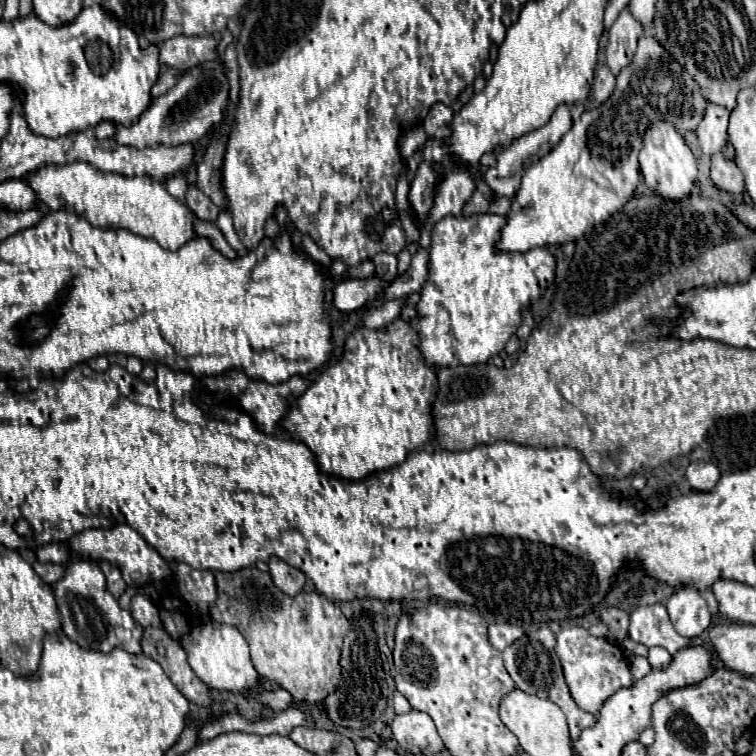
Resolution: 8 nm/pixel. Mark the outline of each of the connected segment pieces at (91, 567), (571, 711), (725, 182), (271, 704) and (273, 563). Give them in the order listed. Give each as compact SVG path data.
M81 557L71 559L71 563L65 567L63 579L53 585L53 593L61 613L61 627L65 635L79 647L101 653L109 653L115 647L121 647L133 655L141 653L143 627L131 617L129 611L119 607L113 595L109 595L105 587L105 575L95 561Z
M541 627L535 633L527 633L521 639L517 639L513 645L509 645L503 651L503 661L505 661L505 669L509 671L511 679L515 681L515 685L521 691L537 695L541 699L549 699L561 707L561 711L567 715L567 723L569 723L570 736L573 741L578 739L581 729L593 727L597 723L595 715L579 709L577 703L573 701L569 687L565 683L565 677L563 677L559 657L555 653L555 635L553 635L553 631L549 631L549 627Z
M715 153L711 157L711 179L719 189L731 195L741 195L745 189L741 169L737 167L735 161L727 159L723 153Z
M279 689L279 691L273 691L273 693L263 693L259 699L261 699L273 713L285 711L285 709L291 705L291 701L293 701L293 697L291 697L285 689Z
M279 557L269 559L269 573L271 573L271 579L273 579L275 587L285 591L287 595L297 595L303 589L305 575L299 569L281 561Z

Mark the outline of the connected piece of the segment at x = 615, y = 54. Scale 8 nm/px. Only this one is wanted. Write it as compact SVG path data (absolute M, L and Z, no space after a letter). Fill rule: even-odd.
M625 7L609 29L609 43L605 49L607 65L615 75L631 63L637 51L637 43L643 35L645 29L641 27L641 23L637 23L637 19L633 19L633 13Z

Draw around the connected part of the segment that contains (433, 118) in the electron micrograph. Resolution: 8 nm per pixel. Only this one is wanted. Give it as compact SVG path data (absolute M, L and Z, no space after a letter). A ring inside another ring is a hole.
M443 103L433 105L429 115L425 117L425 133L427 133L427 137L439 137L439 139L449 137L451 119L453 119L453 111L447 105L443 105Z

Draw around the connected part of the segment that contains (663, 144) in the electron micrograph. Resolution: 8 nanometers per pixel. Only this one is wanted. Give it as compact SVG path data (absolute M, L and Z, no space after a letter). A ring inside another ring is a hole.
M671 121L649 123L643 135L643 147L639 151L639 165L645 177L645 185L651 187L663 199L671 199L671 201L683 199L695 187L695 179L697 179L695 157L687 147L683 135L677 131L677 127Z

